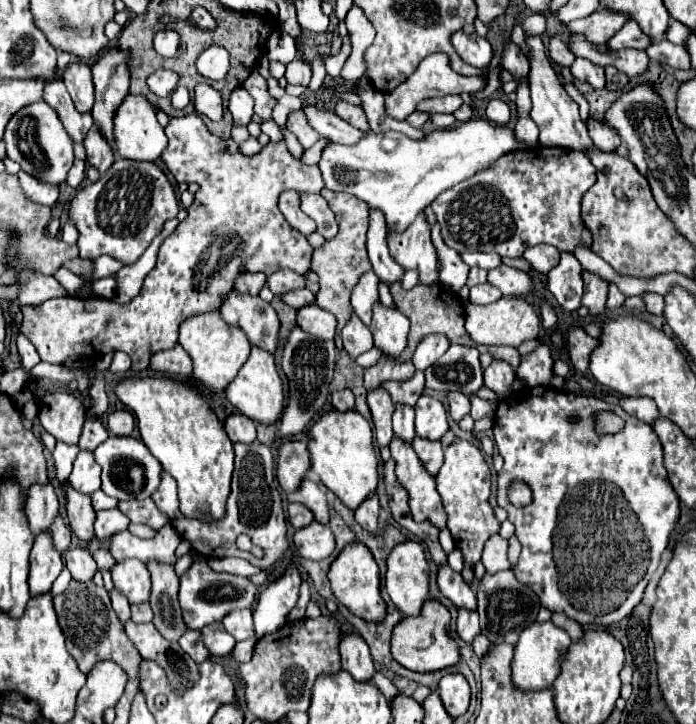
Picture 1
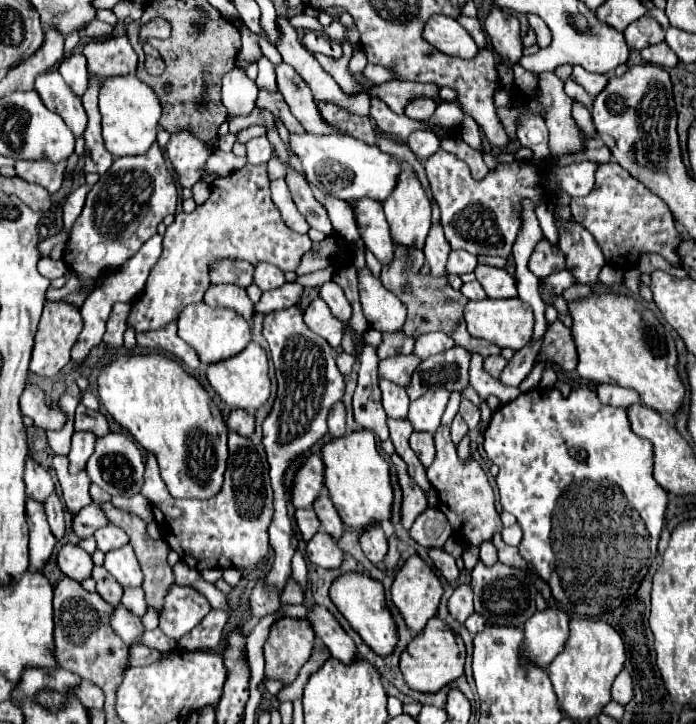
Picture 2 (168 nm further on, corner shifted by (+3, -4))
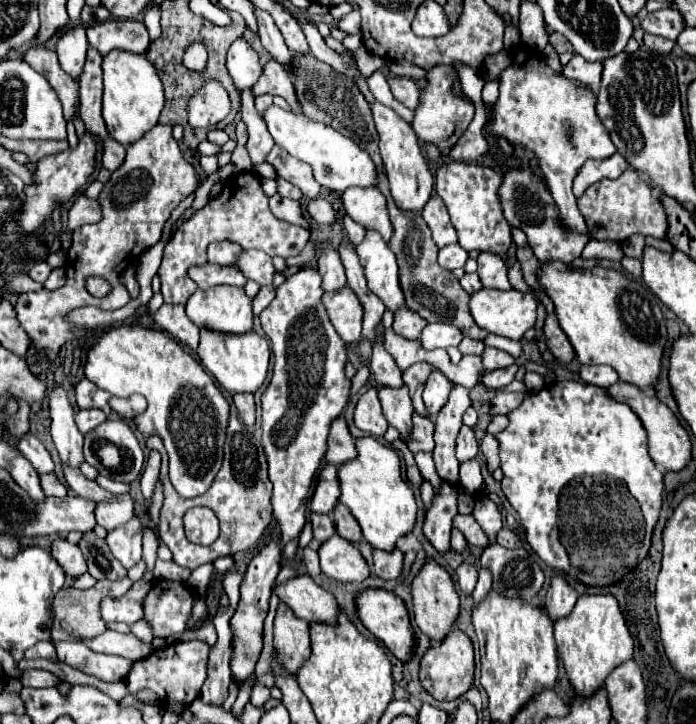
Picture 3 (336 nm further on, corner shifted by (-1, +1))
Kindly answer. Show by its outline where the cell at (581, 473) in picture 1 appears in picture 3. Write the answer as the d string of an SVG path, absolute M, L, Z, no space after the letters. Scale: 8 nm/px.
M558 381L552 385L546 385L538 393L528 393L526 399L522 401L522 405L518 409L514 409L508 415L508 419L510 419L510 425L500 435L496 435L496 439L500 441L500 461L502 461L500 469L504 473L502 493L508 499L508 503L516 509L516 513L520 515L532 549L538 553L538 557L546 565L552 565L560 573L566 573L572 581L578 579L584 585L592 585L592 587L606 587L606 585L620 581L630 569L634 569L648 555L650 537L652 537L652 529L658 521L658 513L662 507L662 489L664 489L662 473L656 469L654 461L648 455L646 431L644 431L642 423L638 421L636 413L632 413L632 409L628 405L618 403L612 397L608 397L606 391L596 385L578 383L578 381Z

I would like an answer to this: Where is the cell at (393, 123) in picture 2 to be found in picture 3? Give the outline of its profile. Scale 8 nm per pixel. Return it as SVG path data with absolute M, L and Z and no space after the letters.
M378 101L372 103L370 109L372 109L374 123L376 123L376 129L380 135L380 153L384 159L384 171L388 175L390 193L392 193L396 205L404 211L412 211L412 209L422 211L422 207L430 199L430 193L434 187L434 177L430 173L430 167L426 167L426 157L422 153L422 147L418 143L418 137L416 137L412 125L406 123L394 109L390 109Z

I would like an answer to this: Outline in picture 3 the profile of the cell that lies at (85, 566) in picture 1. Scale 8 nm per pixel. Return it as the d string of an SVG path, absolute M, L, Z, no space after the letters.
M56 539L52 545L50 545L50 553L52 557L64 567L64 571L70 575L70 577L80 577L82 573L86 573L86 559L82 555L82 551L68 543L66 539Z

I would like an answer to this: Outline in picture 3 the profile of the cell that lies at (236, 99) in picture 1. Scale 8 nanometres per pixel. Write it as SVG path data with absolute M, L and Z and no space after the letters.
M244 37L234 41L228 49L228 71L234 77L236 89L240 91L252 87L262 75L262 65L258 63L258 55Z

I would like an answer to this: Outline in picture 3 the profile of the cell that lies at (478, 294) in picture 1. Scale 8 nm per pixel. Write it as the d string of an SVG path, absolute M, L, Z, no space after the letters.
M464 273L464 277L460 279L460 285L466 293L476 293L482 289L482 283L480 283L480 277L478 273Z

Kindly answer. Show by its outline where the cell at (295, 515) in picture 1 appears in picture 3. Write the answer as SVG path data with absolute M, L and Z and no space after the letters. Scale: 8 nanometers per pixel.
M310 513L310 519L312 519L312 527L314 527L314 539L324 543L328 541L330 535L336 533L334 529L334 523L332 523L332 517L326 517L326 515L318 515L318 513Z

